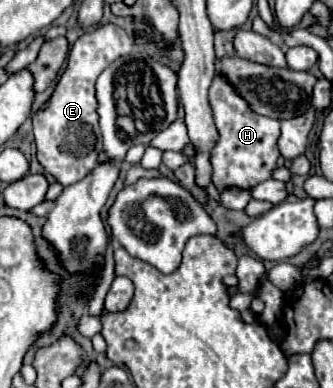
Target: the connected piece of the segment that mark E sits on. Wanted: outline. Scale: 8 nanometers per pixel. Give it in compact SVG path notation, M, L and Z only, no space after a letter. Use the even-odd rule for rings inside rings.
M105 24L95 32L83 34L69 52L67 68L47 100L47 108L33 114L37 158L43 164L45 174L55 176L55 180L63 186L81 180L93 170L93 164L97 164L103 144L99 136L99 102L95 96L95 80L111 62L123 54L129 54L131 50L133 40L115 24Z

